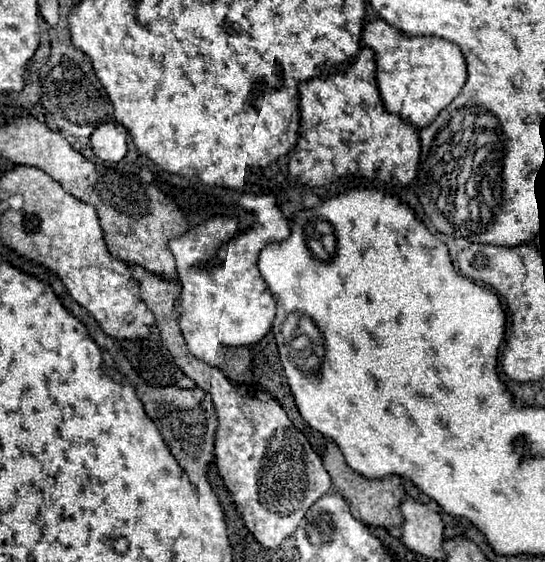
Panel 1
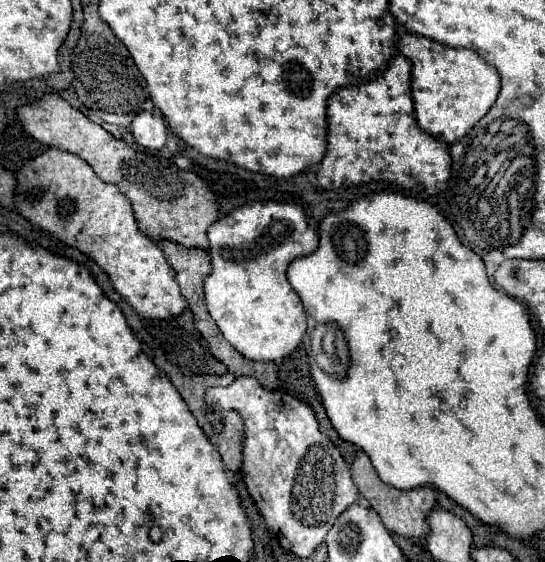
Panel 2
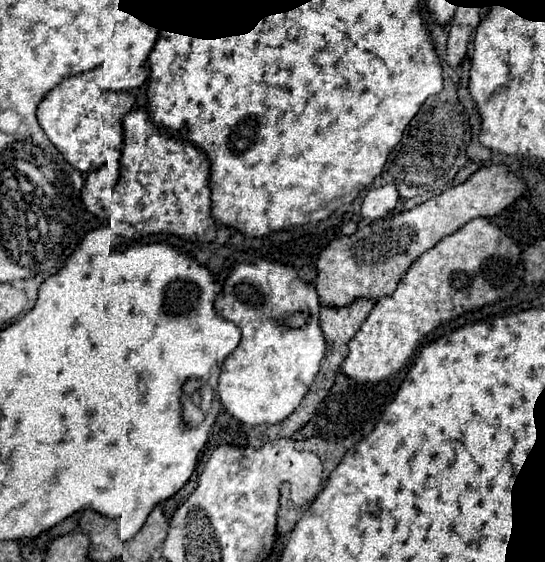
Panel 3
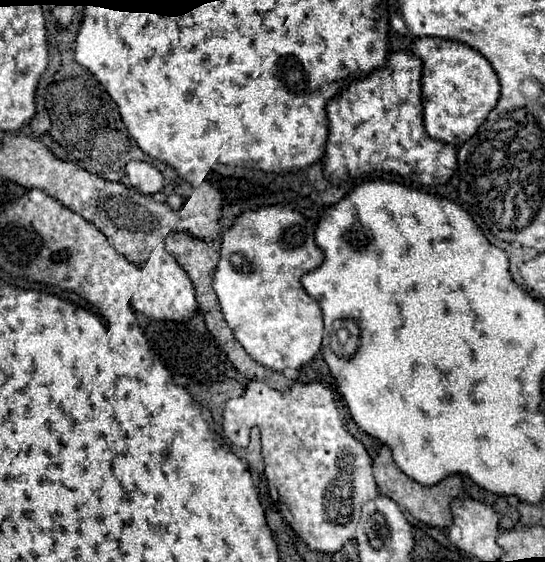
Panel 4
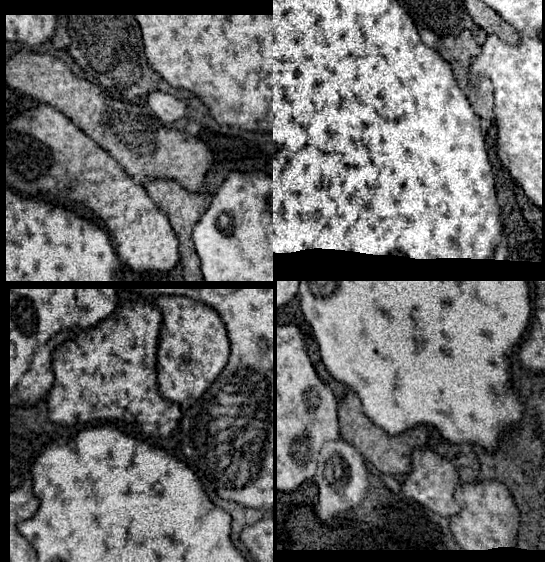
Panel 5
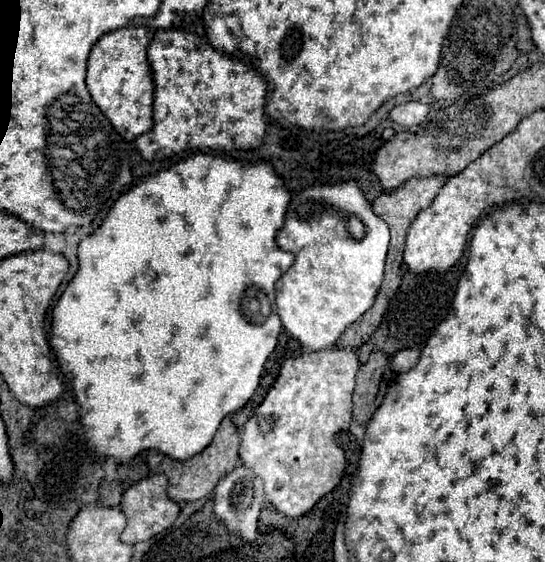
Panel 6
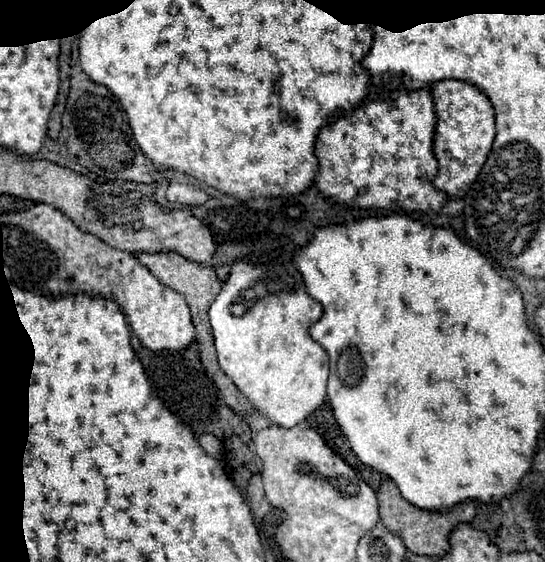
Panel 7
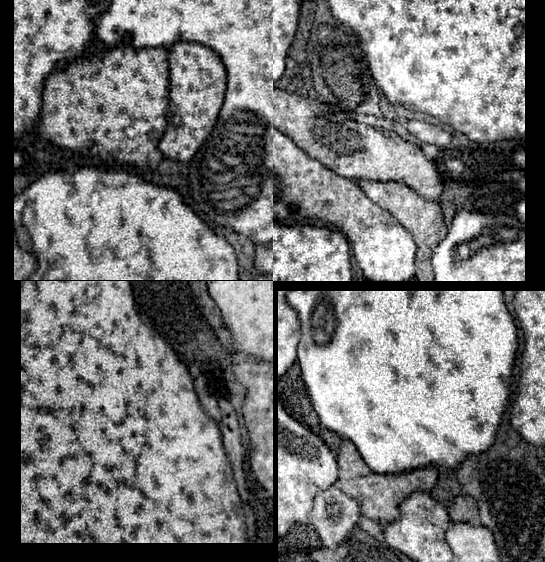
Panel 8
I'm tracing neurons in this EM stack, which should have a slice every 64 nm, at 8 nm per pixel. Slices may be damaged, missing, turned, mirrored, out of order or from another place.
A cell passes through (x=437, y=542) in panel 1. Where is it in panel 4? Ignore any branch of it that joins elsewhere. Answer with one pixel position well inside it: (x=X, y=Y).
(x=475, y=530)

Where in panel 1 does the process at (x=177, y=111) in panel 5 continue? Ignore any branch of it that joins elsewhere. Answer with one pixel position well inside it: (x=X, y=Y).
(x=109, y=142)

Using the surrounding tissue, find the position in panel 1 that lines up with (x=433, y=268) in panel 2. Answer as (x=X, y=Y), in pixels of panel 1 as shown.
(x=400, y=255)

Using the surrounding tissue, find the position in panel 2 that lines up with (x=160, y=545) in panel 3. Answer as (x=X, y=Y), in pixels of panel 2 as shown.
(x=352, y=487)

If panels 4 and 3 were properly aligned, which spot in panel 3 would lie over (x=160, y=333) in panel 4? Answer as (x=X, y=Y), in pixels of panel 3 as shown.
(x=383, y=388)

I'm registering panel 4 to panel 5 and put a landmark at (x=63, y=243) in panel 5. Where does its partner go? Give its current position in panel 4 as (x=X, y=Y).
(x=56, y=324)

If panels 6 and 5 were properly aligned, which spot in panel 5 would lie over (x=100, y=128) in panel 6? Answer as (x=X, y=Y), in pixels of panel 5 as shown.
(x=212, y=400)

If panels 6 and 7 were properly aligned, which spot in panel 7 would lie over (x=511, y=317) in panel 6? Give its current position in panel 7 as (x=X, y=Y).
(x=97, y=409)

